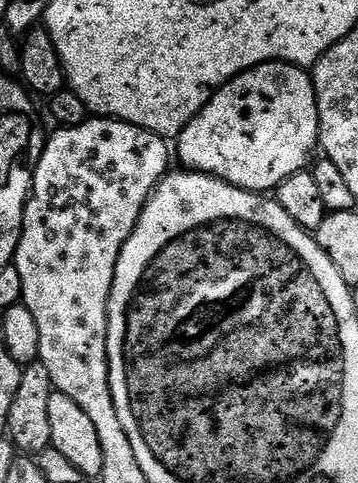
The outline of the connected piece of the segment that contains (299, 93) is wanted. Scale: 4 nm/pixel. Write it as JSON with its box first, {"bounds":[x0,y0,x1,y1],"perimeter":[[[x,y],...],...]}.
{"bounds":[174,63,319,193],"perimeter":[[[263,63],[234,76],[223,87],[218,87],[208,104],[184,126],[175,140],[174,151],[180,154],[184,162],[181,164],[187,170],[213,175],[231,187],[241,187],[243,191],[272,193],[278,184],[286,181],[286,177],[309,166],[313,158],[312,150],[317,150],[319,141],[318,101],[311,74],[292,63]]]}

